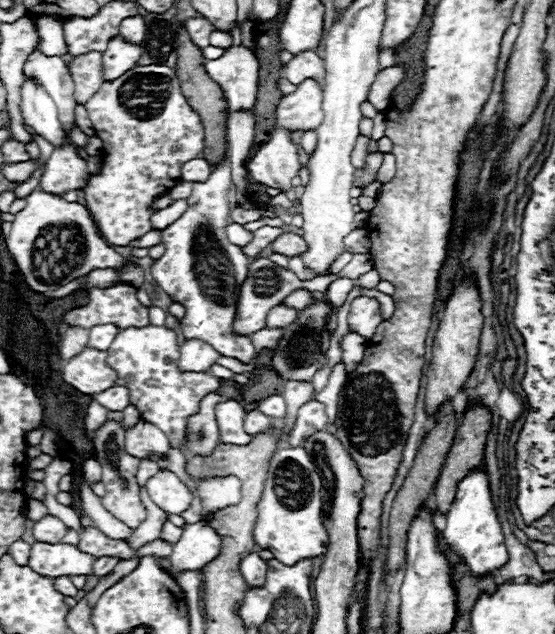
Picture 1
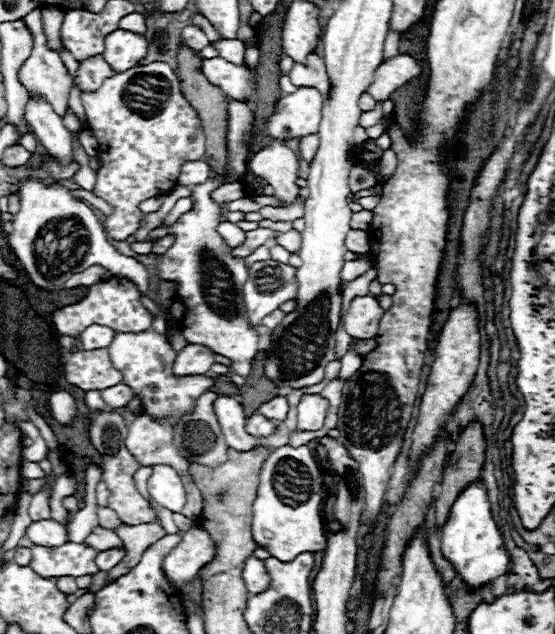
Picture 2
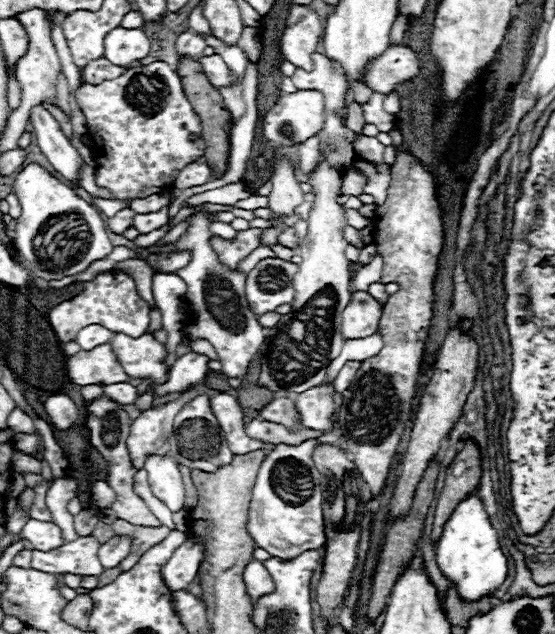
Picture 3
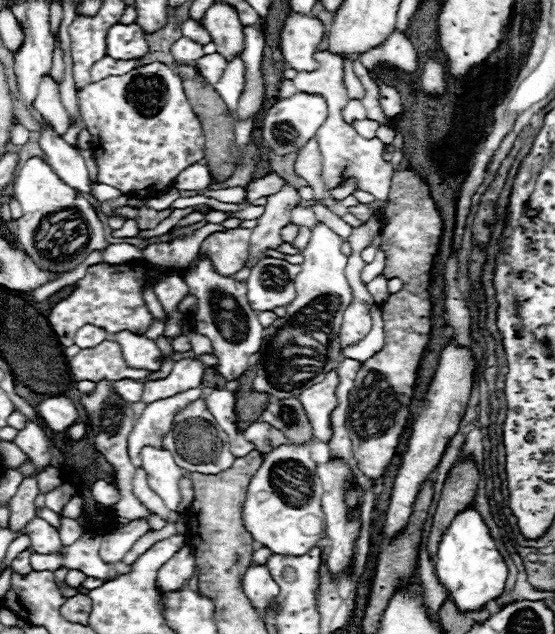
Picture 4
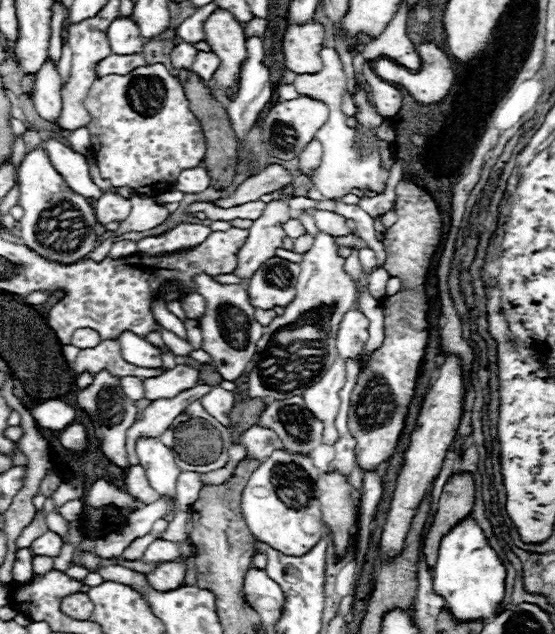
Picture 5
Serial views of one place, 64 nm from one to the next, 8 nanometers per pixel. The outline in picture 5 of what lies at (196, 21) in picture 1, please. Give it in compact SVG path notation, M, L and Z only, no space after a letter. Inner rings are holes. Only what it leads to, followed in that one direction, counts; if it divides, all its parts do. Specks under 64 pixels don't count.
M180 42L178 46L174 46L172 48L172 54L170 54L170 58L172 58L172 66L178 70L178 68L192 68L192 64L194 64L194 58L196 58L196 54L198 54L198 50L190 44L190 42Z

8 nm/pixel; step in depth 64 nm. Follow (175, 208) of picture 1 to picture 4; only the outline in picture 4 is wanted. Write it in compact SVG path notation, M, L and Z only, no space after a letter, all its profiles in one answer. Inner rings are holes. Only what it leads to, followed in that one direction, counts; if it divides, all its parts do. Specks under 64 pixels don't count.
M234 186L234 188L220 188L220 190L208 190L204 192L206 198L214 198L226 204L238 204L246 198L246 188L244 186Z

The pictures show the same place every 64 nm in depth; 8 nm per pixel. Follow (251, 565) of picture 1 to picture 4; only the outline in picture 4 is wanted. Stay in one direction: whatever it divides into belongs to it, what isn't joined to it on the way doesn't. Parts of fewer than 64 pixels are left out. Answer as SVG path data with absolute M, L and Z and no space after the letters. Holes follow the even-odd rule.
M252 564L242 578L244 594L258 612L266 612L266 606L272 602L272 596L278 594L278 584L272 580L266 566Z

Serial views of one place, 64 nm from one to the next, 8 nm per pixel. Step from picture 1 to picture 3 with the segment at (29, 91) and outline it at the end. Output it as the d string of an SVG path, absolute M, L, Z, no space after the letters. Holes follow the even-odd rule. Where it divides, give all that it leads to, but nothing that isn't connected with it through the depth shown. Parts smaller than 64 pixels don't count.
M34 106L30 112L30 122L34 126L34 136L40 150L46 154L50 164L66 178L76 182L82 158L76 148L70 144L68 136L64 136L58 120L42 106Z

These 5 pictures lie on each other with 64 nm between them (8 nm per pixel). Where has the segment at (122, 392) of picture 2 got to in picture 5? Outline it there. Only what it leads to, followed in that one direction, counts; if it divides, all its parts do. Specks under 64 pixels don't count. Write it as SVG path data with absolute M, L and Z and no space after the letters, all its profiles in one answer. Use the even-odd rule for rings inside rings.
M136 376L120 378L120 386L122 386L122 392L126 394L126 398L130 398L132 402L144 398L144 388L142 388L142 380L140 378L136 378Z

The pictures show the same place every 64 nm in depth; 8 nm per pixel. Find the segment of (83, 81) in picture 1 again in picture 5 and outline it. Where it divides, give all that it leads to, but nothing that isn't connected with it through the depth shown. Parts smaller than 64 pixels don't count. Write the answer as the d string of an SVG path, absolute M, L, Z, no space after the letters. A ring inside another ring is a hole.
M142 54L140 56L108 56L96 64L96 76L108 76L108 74L124 74L132 72L132 68L138 68L140 64L146 64Z

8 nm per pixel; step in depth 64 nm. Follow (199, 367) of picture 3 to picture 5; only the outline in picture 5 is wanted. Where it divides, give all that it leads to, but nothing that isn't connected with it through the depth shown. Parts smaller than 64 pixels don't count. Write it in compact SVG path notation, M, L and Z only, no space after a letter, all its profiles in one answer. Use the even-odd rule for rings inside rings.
M178 364L176 368L144 380L144 398L148 400L160 400L168 396L176 396L176 392L184 392L184 388L192 388L198 384L198 368Z

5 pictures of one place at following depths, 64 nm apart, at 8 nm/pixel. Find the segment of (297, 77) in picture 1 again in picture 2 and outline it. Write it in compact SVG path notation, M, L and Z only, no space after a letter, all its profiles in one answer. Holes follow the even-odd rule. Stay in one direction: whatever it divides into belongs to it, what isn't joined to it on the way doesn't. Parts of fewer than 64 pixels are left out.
M308 54L306 64L298 62L298 82L292 82L294 86L314 86L316 90L320 90L324 96L328 94L330 86L328 86L328 72L326 72L326 64L318 54Z

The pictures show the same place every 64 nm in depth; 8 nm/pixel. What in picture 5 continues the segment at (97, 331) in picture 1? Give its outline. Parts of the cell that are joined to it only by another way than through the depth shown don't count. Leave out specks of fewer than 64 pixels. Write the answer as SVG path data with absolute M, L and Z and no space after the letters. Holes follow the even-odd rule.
M78 328L72 336L72 346L78 346L78 348L94 348L102 342L100 334L92 328Z

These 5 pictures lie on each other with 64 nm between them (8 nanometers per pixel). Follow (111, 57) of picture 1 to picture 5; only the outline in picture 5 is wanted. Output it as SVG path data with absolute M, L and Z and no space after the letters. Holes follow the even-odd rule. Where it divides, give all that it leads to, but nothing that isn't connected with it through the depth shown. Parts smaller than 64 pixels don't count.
M116 18L108 26L108 42L112 54L140 54L144 46L140 28L130 18Z

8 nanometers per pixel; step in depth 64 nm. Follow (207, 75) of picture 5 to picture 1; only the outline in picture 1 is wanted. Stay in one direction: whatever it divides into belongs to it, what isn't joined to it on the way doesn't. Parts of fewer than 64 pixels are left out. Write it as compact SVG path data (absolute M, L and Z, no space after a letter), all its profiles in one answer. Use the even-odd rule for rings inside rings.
M244 44L234 46L234 50L226 50L218 60L208 60L206 62L206 72L220 84L224 98L228 102L228 108L232 112L238 110L252 110L256 104L256 94L258 94L258 58L254 56L252 50L248 50Z

